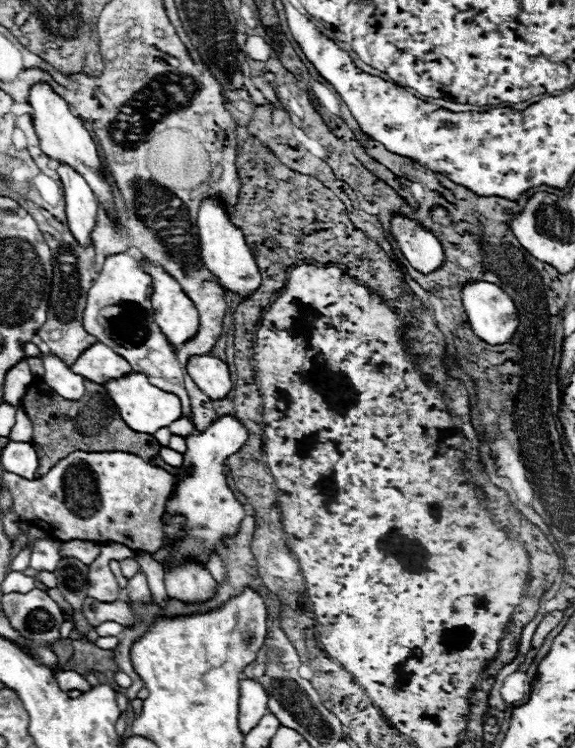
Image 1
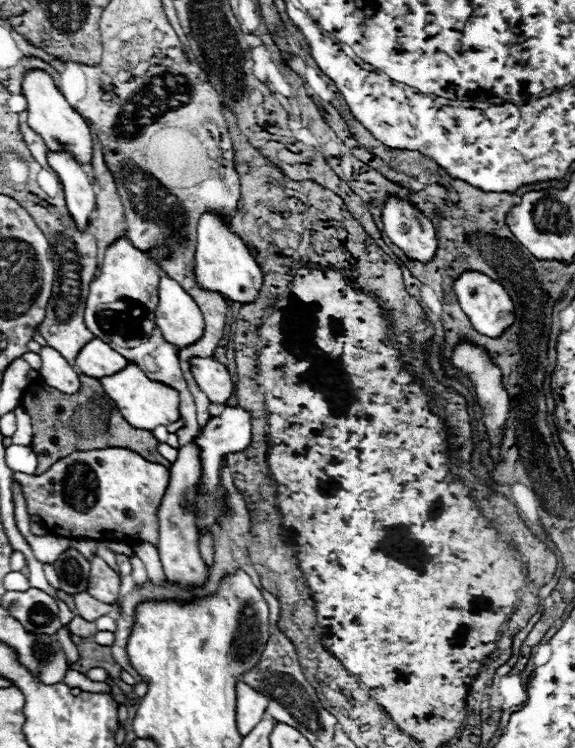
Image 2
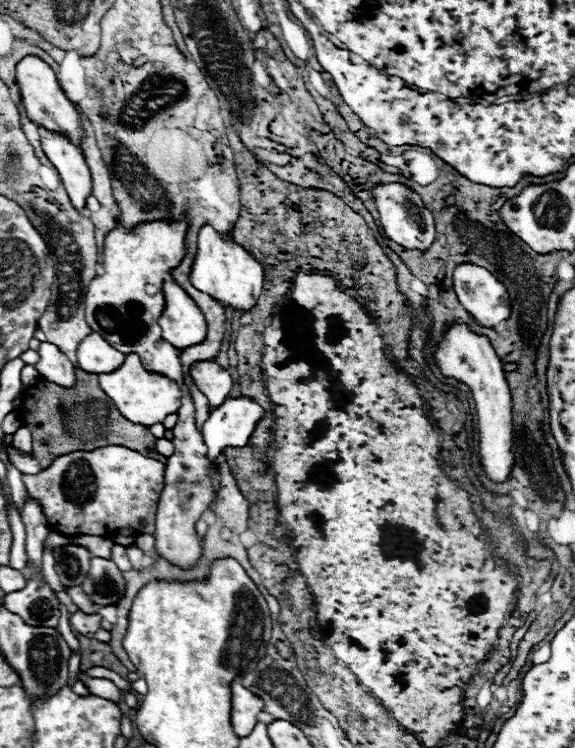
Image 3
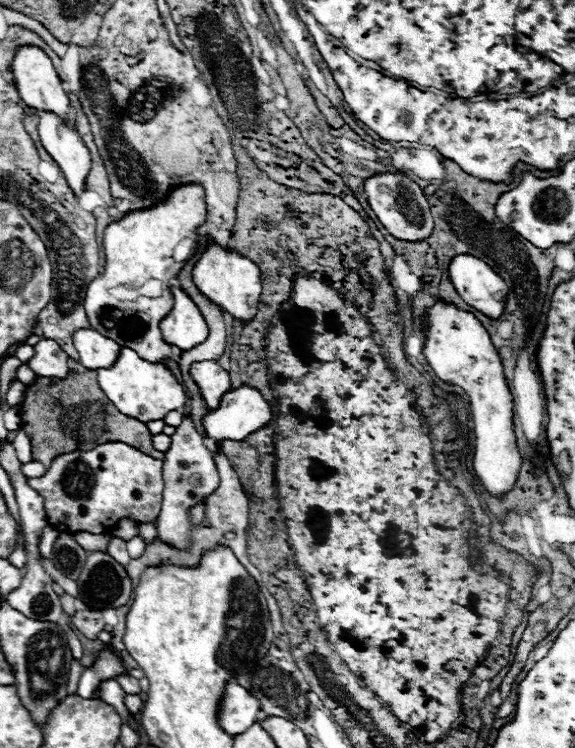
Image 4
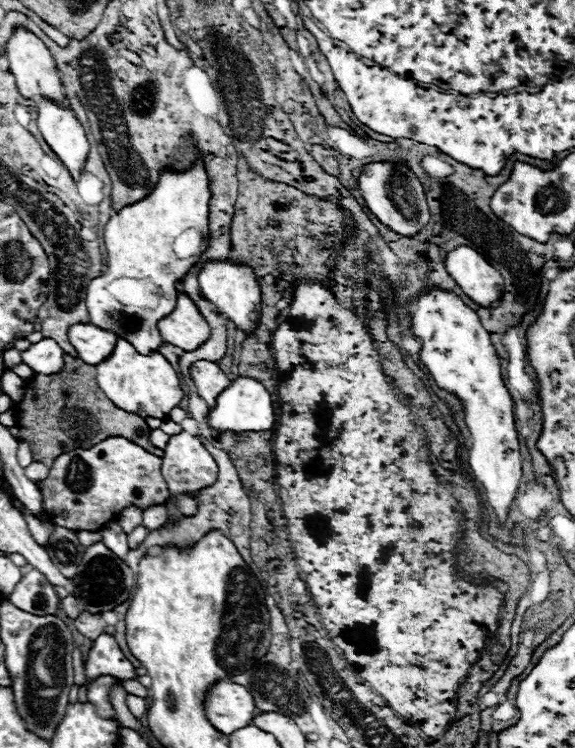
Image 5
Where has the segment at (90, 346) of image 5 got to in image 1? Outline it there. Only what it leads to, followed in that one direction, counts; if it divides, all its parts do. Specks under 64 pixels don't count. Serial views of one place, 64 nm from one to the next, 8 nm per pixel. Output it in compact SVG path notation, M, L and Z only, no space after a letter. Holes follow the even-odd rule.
M102 342L94 344L94 348L88 348L86 352L82 352L82 356L78 356L78 360L70 366L70 370L74 374L80 374L80 376L88 378L90 382L96 382L102 386L114 378L118 380L122 376L132 374L130 364Z

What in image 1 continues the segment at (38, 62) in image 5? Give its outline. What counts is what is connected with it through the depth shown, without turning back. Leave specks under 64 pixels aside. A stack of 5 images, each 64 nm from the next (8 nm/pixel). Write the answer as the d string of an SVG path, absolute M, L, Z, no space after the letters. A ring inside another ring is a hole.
M38 84L32 88L30 92L30 104L32 104L32 112L34 112L34 128L36 134L40 138L40 148L42 152L50 158L56 160L60 164L68 164L74 172L78 172L86 184L92 188L96 202L110 214L114 214L114 198L112 198L112 186L108 184L106 176L102 174L102 160L98 156L98 148L90 136L90 132L86 130L84 122L80 118L76 118L70 110L68 104L50 90L48 84Z

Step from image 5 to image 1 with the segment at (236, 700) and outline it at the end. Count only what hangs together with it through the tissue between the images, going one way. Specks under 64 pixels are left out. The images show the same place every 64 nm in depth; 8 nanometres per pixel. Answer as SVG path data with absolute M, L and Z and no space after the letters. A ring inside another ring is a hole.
M242 678L240 680L240 712L238 712L238 726L240 732L250 732L258 720L268 712L268 696L262 684Z

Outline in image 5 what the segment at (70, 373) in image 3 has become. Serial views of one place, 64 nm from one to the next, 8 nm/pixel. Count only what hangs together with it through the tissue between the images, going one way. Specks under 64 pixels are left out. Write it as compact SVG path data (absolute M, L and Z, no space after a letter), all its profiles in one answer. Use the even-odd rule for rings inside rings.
M42 338L40 342L32 344L30 350L22 352L22 362L28 364L36 374L58 374L64 368L64 352L62 348L50 340Z

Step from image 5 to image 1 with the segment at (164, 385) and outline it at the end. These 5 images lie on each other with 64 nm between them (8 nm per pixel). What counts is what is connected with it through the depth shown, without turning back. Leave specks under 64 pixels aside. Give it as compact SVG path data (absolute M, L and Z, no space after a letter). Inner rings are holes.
M132 372L130 376L122 378L122 380L114 380L110 384L106 384L106 390L110 394L110 398L114 400L118 412L120 412L120 418L126 422L128 428L132 428L134 432L142 432L142 434L154 434L158 428L164 428L164 426L170 426L172 422L180 420L184 414L182 414L182 406L180 406L180 400L178 396L170 394L170 392L164 392L156 386L152 386L148 382L148 378L140 372Z

